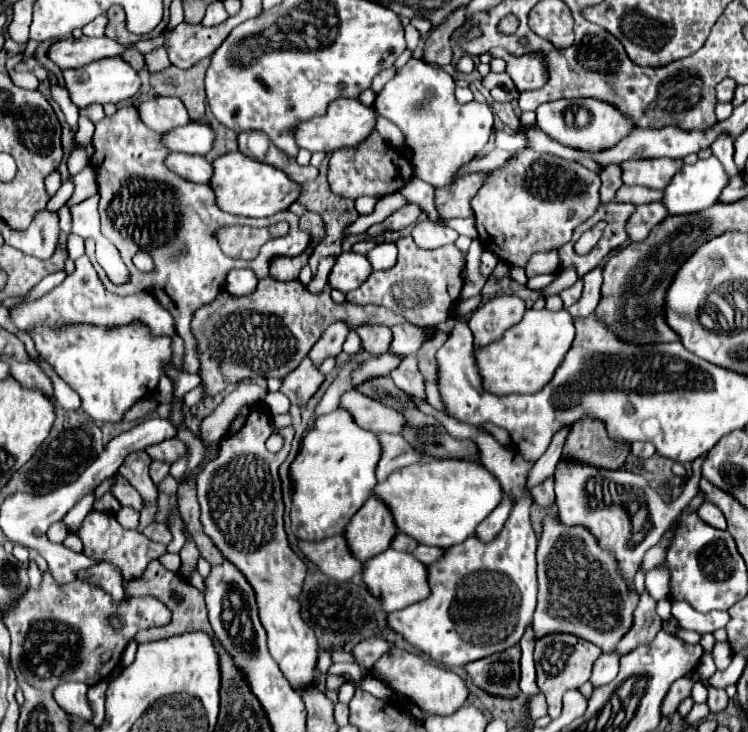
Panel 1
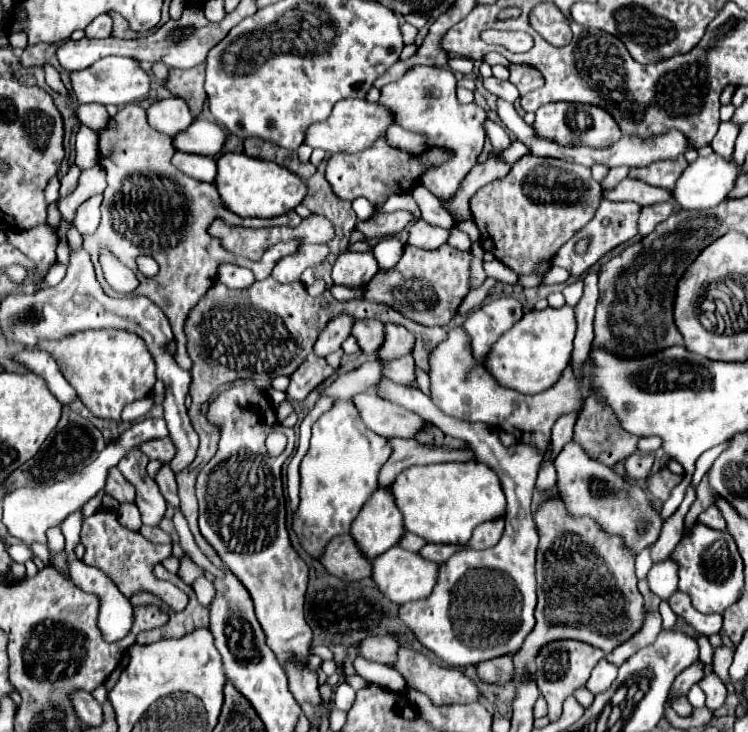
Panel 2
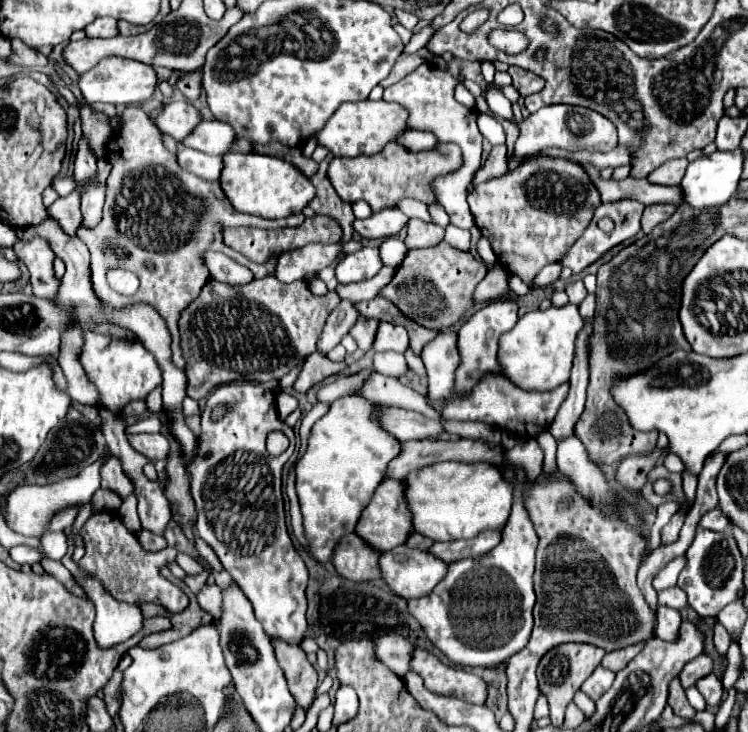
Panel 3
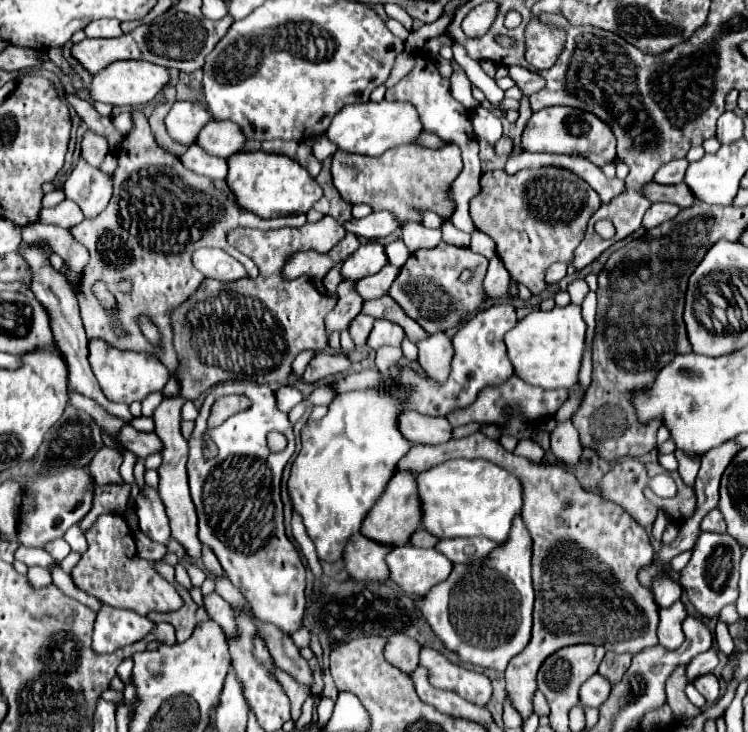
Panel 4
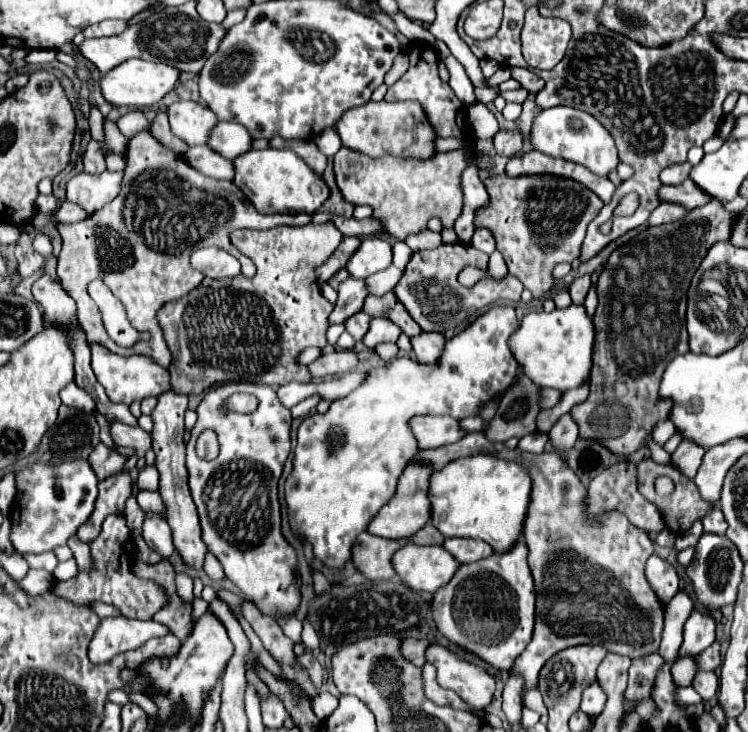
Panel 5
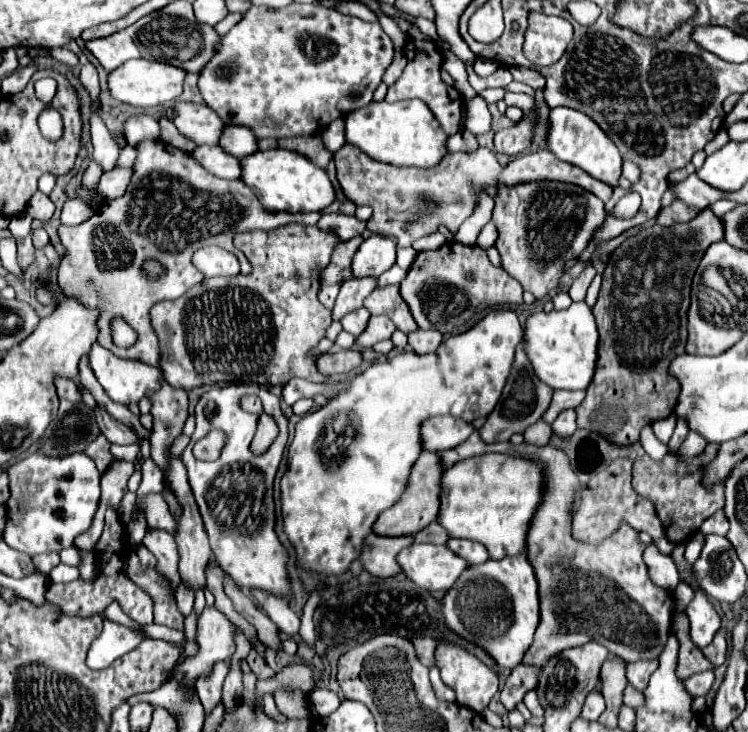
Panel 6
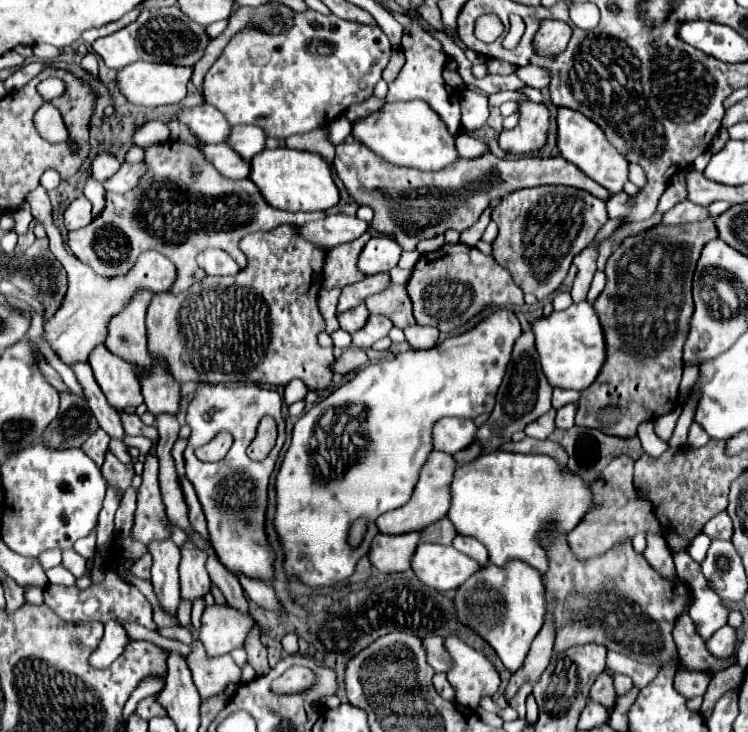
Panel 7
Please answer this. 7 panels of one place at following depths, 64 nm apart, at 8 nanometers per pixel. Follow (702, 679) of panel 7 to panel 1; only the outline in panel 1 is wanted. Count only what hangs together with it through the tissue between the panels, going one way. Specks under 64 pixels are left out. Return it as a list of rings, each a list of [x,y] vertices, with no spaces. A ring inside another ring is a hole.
[[[704,682],[706,684],[706,688],[708,688],[708,700],[706,700],[706,704],[708,704],[708,708],[710,708],[710,712],[722,712],[724,708],[726,708],[726,704],[728,704],[728,694],[726,694],[726,690],[722,690],[722,688],[714,688],[714,686],[710,686],[708,682]]]

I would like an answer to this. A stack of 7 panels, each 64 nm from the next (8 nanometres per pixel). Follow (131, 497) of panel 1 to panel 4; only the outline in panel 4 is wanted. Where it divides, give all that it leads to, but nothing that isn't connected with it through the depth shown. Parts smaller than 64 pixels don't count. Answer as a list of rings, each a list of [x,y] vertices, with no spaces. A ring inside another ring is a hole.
[[[104,446],[92,458],[88,470],[90,470],[94,482],[98,486],[102,486],[102,484],[110,484],[110,482],[122,482],[122,478],[118,474],[120,464],[122,464],[122,454],[118,450],[112,450],[112,448]]]

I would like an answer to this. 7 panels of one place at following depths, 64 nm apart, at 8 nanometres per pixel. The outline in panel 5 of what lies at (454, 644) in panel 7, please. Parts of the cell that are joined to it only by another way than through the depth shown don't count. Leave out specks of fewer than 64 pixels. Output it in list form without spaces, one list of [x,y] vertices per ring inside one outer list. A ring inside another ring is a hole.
[[[432,644],[428,648],[426,660],[438,670],[438,684],[454,690],[470,708],[482,712],[490,704],[496,680],[484,668],[456,656],[452,650]]]

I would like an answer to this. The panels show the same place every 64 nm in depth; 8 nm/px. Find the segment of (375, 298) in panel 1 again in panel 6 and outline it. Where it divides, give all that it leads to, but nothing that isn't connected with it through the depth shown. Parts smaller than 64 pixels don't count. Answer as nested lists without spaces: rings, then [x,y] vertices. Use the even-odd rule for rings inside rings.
[[[448,242],[432,252],[420,252],[416,256],[408,276],[404,278],[404,282],[400,286],[400,294],[406,300],[406,304],[410,306],[410,312],[420,328],[434,328],[442,334],[448,334],[454,328],[464,326],[482,304],[486,304],[486,306],[496,306],[496,304],[518,304],[520,306],[522,304],[520,282],[510,278],[510,274],[506,274],[500,266],[490,264],[490,260],[482,248],[462,246],[460,242]]]

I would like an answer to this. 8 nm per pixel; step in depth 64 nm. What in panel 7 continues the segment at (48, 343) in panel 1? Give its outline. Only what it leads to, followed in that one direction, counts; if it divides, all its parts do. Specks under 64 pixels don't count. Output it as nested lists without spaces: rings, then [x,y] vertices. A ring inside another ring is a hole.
[[[98,346],[90,354],[88,362],[94,370],[96,382],[100,384],[100,388],[112,408],[116,408],[116,410],[124,410],[128,406],[138,408],[144,402],[144,398],[140,394],[134,364],[112,354],[106,346]]]

